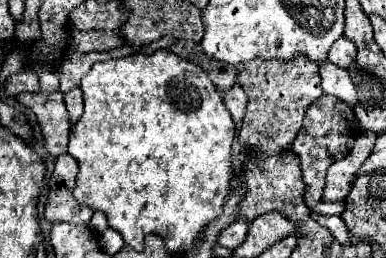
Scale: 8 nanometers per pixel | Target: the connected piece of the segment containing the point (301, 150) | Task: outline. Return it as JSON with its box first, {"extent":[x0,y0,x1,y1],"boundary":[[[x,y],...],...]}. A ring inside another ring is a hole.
{"extent":[290,95,362,215],"boundary":[[[322,95],[306,109],[306,119],[304,119],[304,123],[300,127],[298,137],[290,145],[290,149],[300,155],[300,167],[302,167],[304,183],[308,185],[306,205],[310,207],[310,211],[324,213],[324,215],[342,215],[344,203],[322,203],[320,197],[322,197],[322,191],[324,191],[326,169],[334,161],[342,159],[352,149],[352,145],[354,145],[352,141],[356,139],[354,135],[358,135],[358,133],[362,133],[362,129],[360,129],[358,121],[354,119],[352,109],[344,101],[340,101],[338,97]]]}

